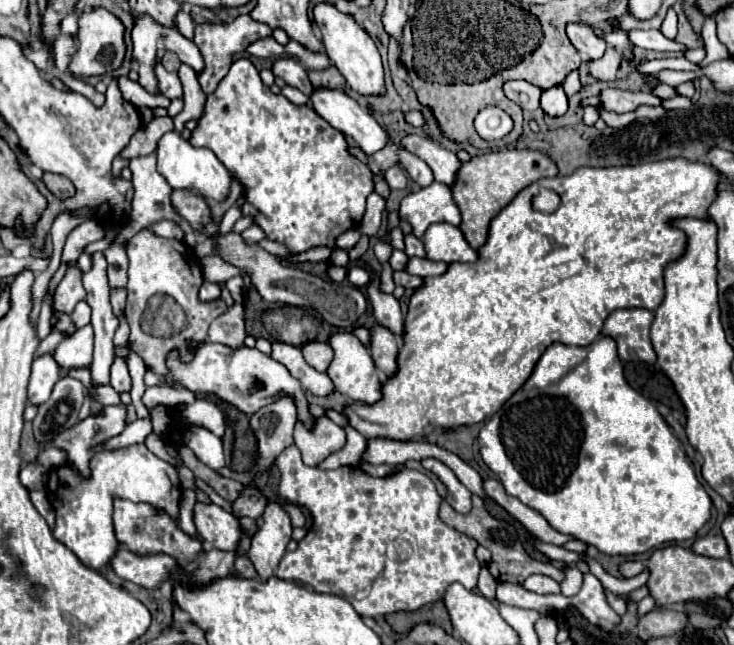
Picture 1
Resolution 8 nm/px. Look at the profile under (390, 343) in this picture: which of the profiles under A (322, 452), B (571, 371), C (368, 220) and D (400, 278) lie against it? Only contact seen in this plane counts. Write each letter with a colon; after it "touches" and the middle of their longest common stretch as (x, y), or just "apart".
A: apart
B: apart
C: apart
D: apart

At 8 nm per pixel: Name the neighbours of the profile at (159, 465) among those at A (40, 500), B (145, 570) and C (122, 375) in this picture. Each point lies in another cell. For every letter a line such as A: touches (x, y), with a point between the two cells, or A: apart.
A: touches (51, 506)
B: touches (113, 555)
C: apart

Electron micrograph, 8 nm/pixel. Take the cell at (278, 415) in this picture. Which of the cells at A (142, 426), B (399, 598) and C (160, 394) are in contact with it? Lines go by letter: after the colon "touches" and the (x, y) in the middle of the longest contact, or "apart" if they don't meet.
A: apart
B: touches (281, 451)
C: apart

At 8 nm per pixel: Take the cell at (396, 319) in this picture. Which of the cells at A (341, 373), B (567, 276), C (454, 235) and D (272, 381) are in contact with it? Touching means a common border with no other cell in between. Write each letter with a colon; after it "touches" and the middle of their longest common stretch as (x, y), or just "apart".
A: apart
B: touches (403, 326)
C: apart
D: apart

